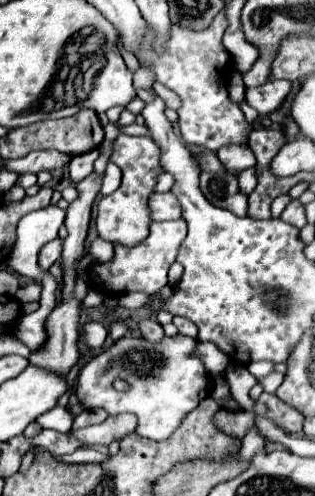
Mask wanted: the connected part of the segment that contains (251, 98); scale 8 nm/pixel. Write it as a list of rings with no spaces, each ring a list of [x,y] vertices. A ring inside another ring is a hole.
[[[273,80],[273,82],[265,82],[263,86],[245,88],[245,98],[247,104],[253,106],[259,114],[269,114],[281,106],[289,90],[291,90],[289,80]]]

